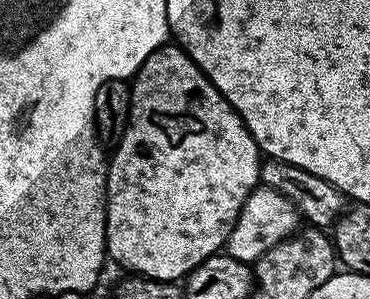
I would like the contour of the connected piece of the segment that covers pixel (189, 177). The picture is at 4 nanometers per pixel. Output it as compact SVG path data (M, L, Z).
M164 45L159 48L159 50L153 52L149 58L144 61L139 70L139 74L134 76L133 86L131 89L131 116L129 117L129 125L125 129L125 137L121 137L118 147L114 148L112 157L109 159L109 166L107 169L107 255L110 258L115 258L117 262L123 267L128 267L128 272L134 273L136 275L144 276L148 279L161 279L164 281L179 281L186 277L191 270L193 270L197 265L201 265L201 261L205 261L210 255L220 254L226 248L227 238L229 233L233 229L233 225L237 221L237 217L241 213L241 209L245 205L245 201L249 197L249 193L255 187L260 186L259 182L259 169L261 166L261 152L259 146L253 141L253 137L249 133L247 126L241 121L241 117L238 113L234 111L229 105L229 101L225 98L222 93L218 91L214 85L207 80L207 74L202 71L189 56L187 56L186 51L178 45Z

